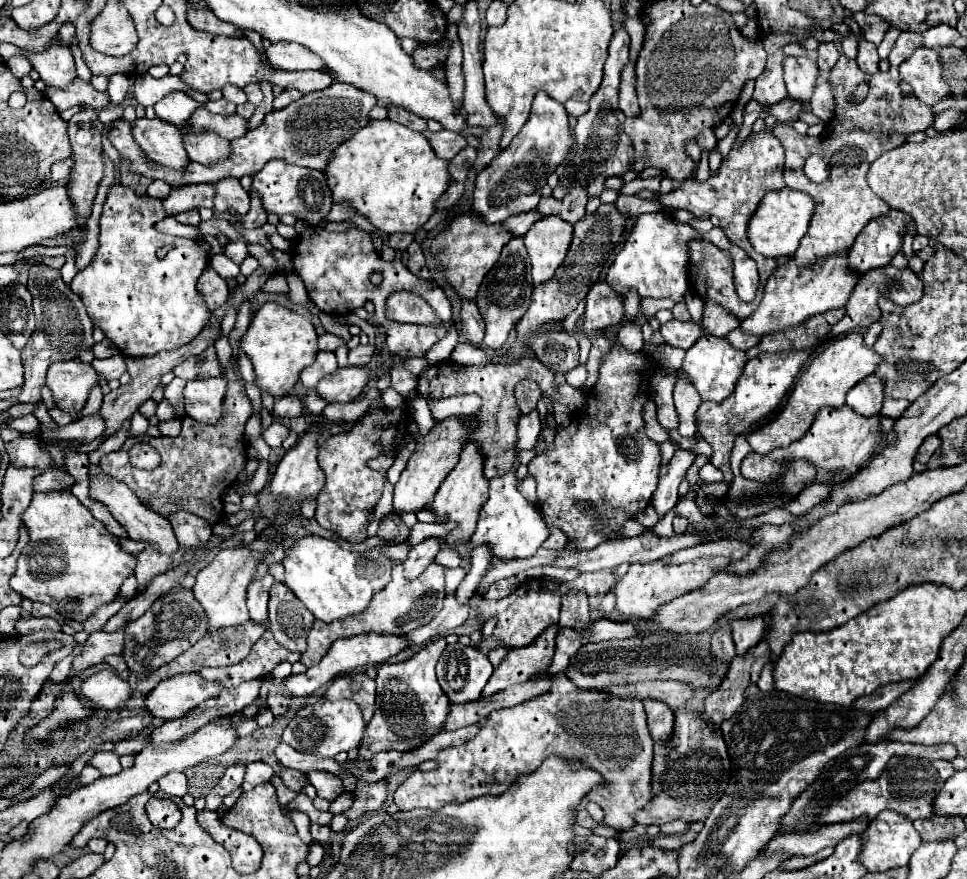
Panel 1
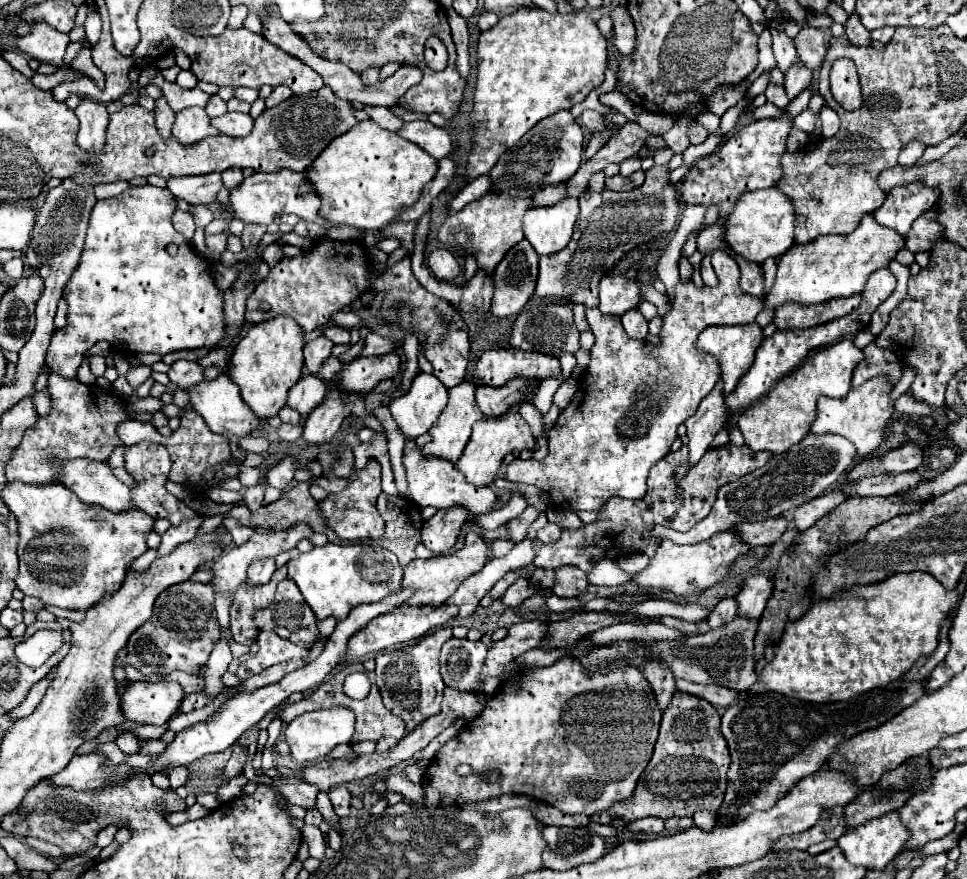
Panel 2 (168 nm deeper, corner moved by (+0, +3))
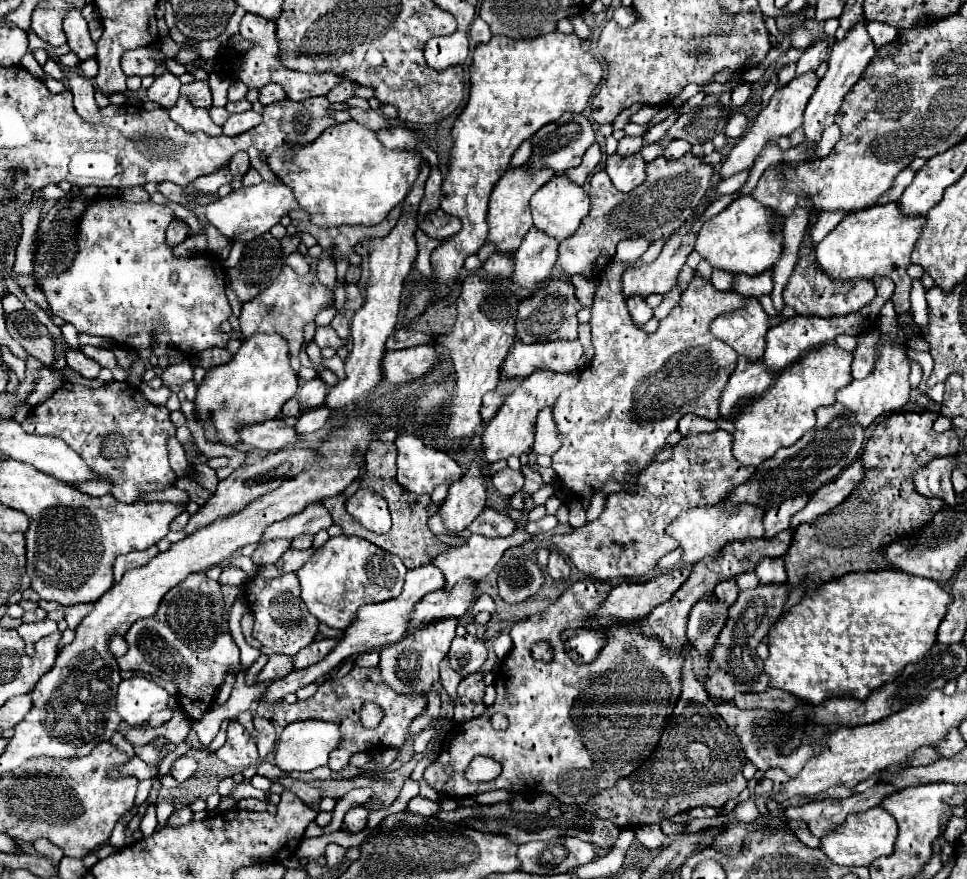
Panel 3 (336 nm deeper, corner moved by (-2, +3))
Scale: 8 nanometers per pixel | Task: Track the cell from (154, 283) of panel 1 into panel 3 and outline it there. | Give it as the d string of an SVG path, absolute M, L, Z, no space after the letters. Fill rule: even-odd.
M96 198L90 202L86 214L80 222L78 234L78 254L74 264L58 276L50 276L50 280L42 282L48 304L56 316L76 326L78 332L90 336L108 336L118 346L136 352L136 360L132 365L132 374L128 382L132 386L140 386L142 374L146 372L146 364L150 362L156 328L164 326L170 334L170 340L184 354L194 356L206 348L218 346L224 348L230 340L228 334L220 330L220 324L230 318L230 302L224 294L224 270L218 258L212 256L176 256L174 248L166 244L166 228L174 220L174 212L170 218L170 208L160 206L152 200L146 202L126 202L122 198ZM178 272L180 280L176 284L170 282L170 274Z

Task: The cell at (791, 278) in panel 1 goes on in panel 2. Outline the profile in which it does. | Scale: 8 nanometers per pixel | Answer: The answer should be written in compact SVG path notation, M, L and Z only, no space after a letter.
M866 214L860 220L860 226L852 234L832 234L820 236L816 242L808 242L808 246L792 246L778 260L778 274L774 288L766 296L764 304L768 308L778 308L784 302L800 302L800 304L820 304L832 298L860 294L870 272L878 268L888 268L890 260L896 258L898 250L904 246L904 236L894 230L880 226L872 214Z

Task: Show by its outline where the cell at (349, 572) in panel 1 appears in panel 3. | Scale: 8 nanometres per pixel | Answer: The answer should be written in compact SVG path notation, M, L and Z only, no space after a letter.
M336 536L318 548L310 560L296 572L302 586L302 600L322 624L346 630L354 620L358 606L384 602L400 596L406 576L402 560L364 538L358 536Z

